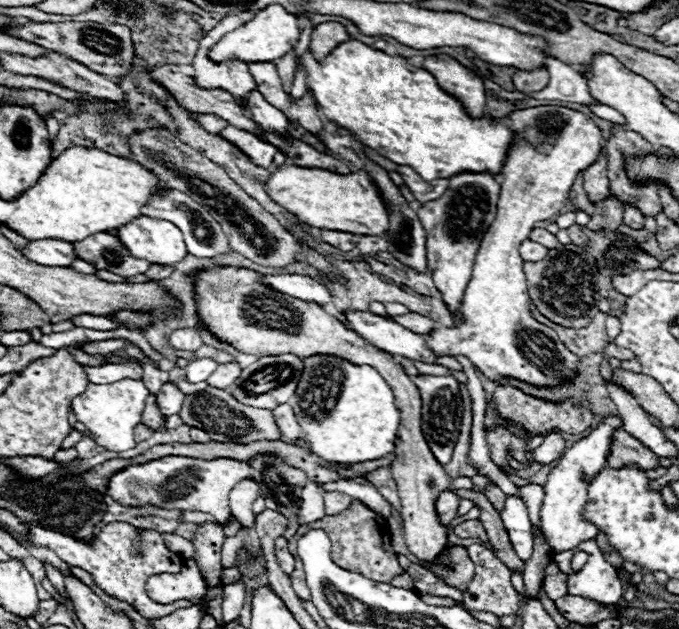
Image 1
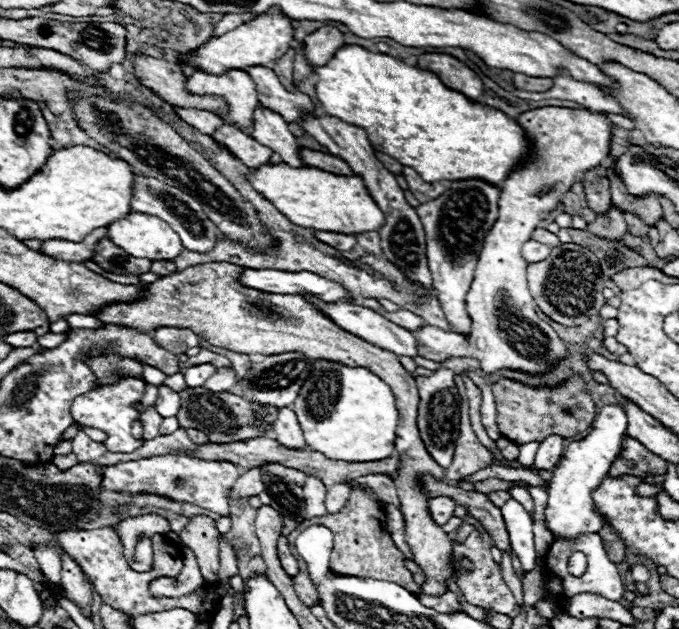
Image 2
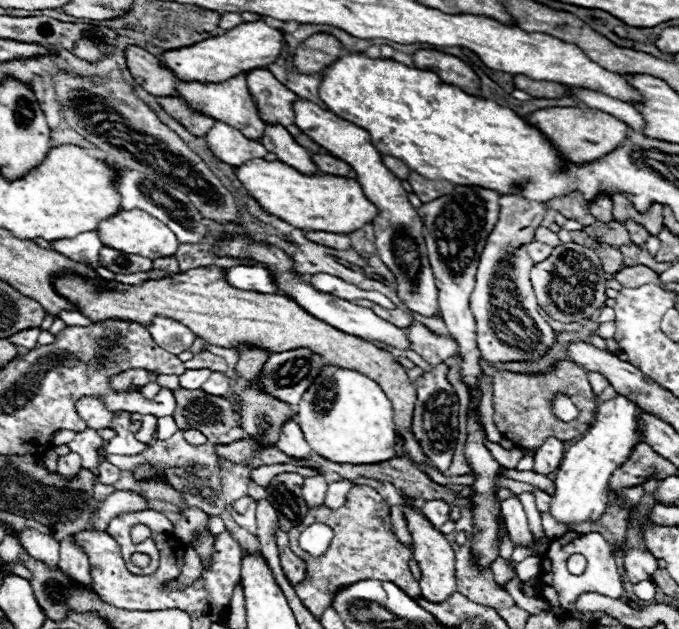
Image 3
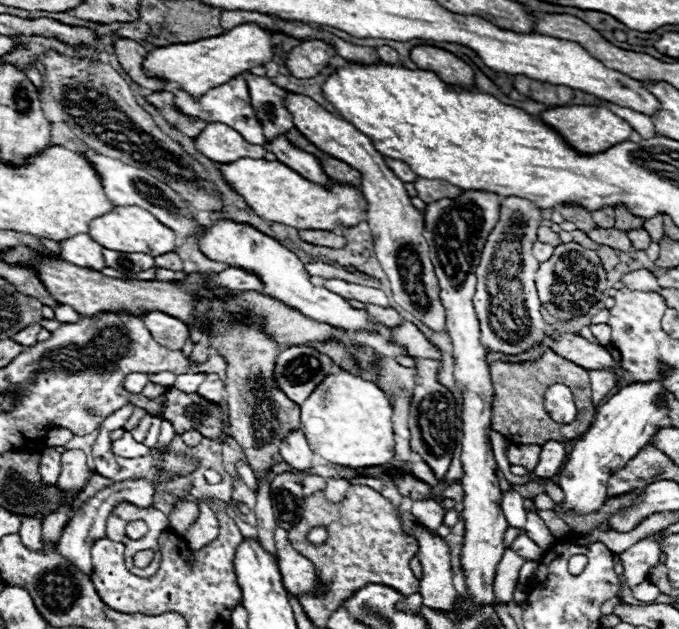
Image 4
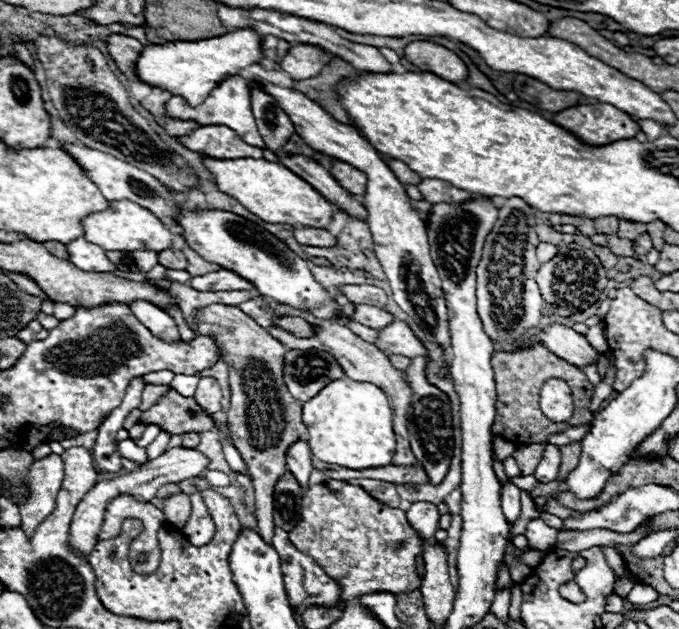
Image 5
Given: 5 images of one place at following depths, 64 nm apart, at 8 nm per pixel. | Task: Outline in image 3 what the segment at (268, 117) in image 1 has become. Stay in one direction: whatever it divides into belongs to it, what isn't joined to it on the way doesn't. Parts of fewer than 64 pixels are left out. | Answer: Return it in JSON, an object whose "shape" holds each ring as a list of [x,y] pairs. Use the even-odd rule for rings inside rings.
{"shape":[[[266,124],[264,136],[260,138],[260,142],[266,146],[268,152],[274,152],[280,162],[292,168],[298,168],[300,172],[318,172],[306,148],[296,144],[290,132],[282,124]]]}

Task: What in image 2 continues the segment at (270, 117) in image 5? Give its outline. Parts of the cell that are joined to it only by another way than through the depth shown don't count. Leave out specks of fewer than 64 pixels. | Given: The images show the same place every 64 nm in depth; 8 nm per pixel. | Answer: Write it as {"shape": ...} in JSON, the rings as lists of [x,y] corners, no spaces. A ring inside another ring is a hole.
{"shape":[[[250,66],[246,70],[250,74],[250,78],[256,84],[256,92],[258,92],[258,100],[284,116],[286,122],[296,122],[300,124],[302,120],[302,112],[316,112],[318,108],[314,106],[312,98],[306,94],[290,94],[278,80],[276,72],[268,66]]]}

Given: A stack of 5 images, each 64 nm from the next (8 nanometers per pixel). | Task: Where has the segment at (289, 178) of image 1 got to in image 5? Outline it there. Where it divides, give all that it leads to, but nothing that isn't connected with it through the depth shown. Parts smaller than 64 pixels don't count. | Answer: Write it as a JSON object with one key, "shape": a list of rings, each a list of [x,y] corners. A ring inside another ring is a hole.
{"shape":[[[204,156],[206,168],[212,172],[218,188],[230,196],[234,196],[242,206],[246,206],[252,214],[270,224],[290,224],[294,228],[326,228],[332,218],[336,206],[328,202],[320,192],[310,188],[306,180],[296,176],[292,170],[278,162],[268,162],[264,158],[236,158],[236,160],[216,160]]]}

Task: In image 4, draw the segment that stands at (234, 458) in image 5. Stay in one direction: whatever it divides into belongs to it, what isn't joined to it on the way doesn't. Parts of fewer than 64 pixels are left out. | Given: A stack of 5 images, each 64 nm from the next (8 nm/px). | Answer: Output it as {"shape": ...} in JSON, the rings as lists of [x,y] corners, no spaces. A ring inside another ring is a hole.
{"shape":[[[240,464],[238,472],[240,472],[240,476],[242,476],[244,484],[246,484],[246,486],[248,486],[252,492],[256,492],[256,490],[258,490],[258,478],[256,478],[254,470],[252,470],[250,466],[244,466],[244,464]]]}

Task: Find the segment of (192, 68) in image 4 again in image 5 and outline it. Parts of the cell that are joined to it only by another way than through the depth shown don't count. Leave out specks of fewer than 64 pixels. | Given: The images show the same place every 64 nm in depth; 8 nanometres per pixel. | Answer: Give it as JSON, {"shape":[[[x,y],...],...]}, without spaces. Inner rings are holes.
{"shape":[[[238,28],[218,38],[146,46],[136,62],[136,72],[146,84],[178,94],[190,106],[198,106],[214,86],[218,86],[230,76],[240,74],[242,68],[258,64],[262,56],[264,56],[262,36],[254,28]]]}

